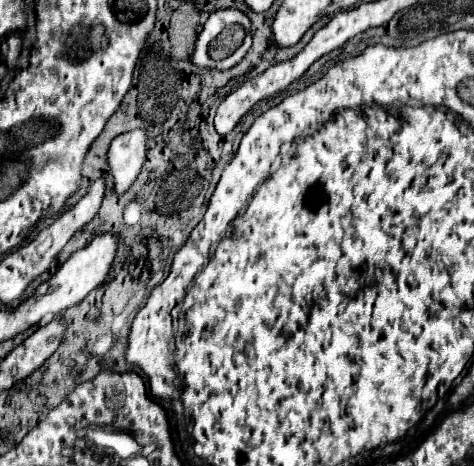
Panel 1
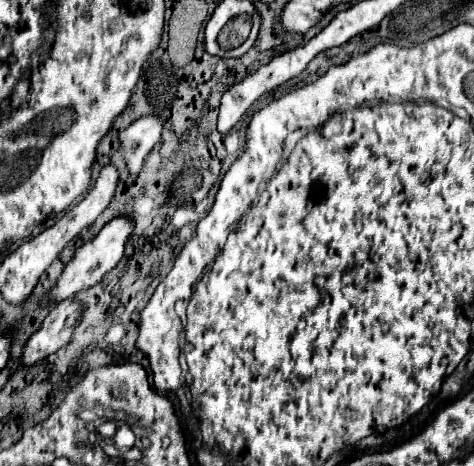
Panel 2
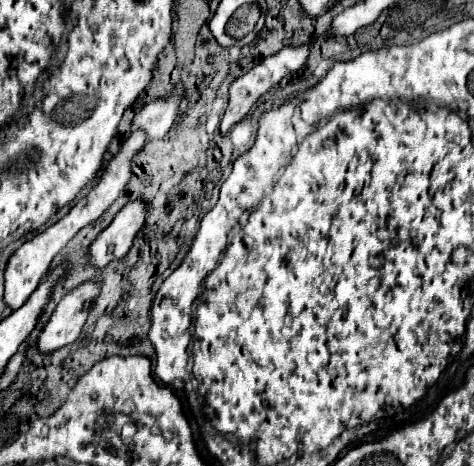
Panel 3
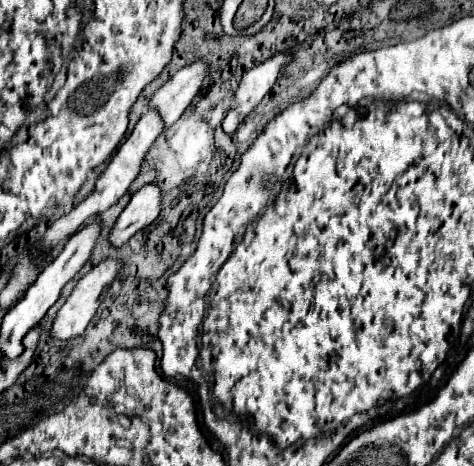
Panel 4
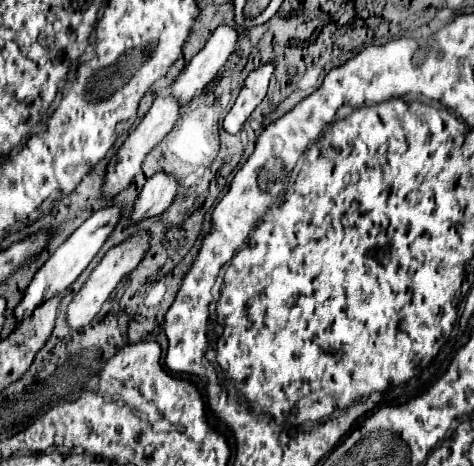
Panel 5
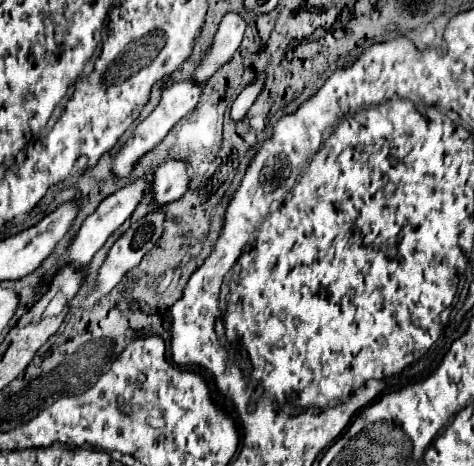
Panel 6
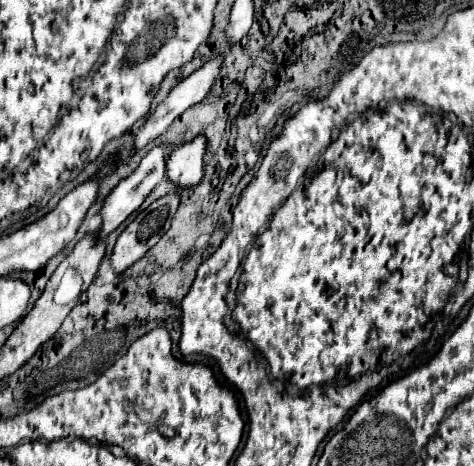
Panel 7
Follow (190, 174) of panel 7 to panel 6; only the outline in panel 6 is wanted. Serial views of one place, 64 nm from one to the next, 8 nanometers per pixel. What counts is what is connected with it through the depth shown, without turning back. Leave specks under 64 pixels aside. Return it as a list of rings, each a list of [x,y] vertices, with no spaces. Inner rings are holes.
[[[170,158],[168,162],[160,164],[156,170],[156,184],[152,184],[152,202],[154,206],[166,206],[178,200],[190,184],[188,162]]]

